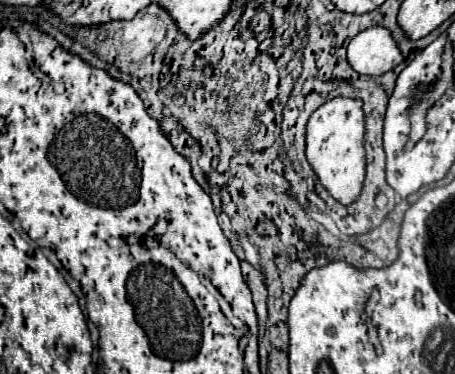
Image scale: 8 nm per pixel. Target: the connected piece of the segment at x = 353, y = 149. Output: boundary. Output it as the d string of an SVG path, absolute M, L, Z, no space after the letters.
M333 98L325 102L319 110L315 110L307 122L307 160L315 168L321 184L341 204L351 204L359 194L359 188L363 186L365 116L361 106L361 100Z

